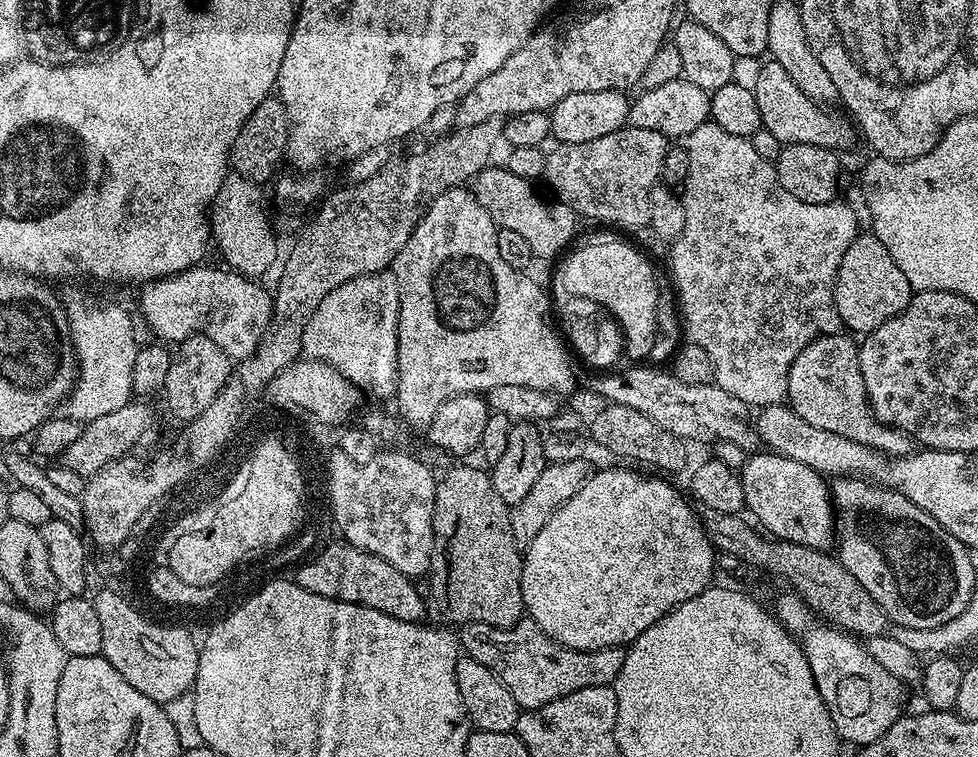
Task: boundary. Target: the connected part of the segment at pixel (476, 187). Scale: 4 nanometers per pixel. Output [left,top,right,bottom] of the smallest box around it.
[470,166,578,261]

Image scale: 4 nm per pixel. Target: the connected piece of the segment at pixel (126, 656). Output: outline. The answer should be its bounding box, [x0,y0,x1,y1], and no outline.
[91,591,200,705]

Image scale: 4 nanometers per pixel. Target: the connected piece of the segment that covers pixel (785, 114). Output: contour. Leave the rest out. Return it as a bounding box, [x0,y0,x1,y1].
[754,59,854,150]

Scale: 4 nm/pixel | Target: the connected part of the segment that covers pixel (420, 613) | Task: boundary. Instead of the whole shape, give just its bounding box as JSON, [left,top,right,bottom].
[302,542,425,623]

